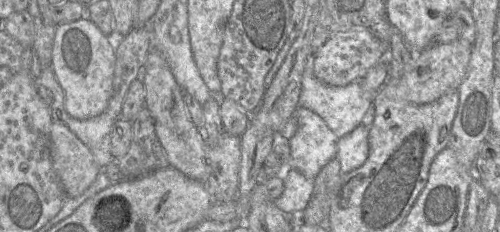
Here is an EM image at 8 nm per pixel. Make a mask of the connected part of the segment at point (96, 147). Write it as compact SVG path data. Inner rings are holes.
M106 111L86 120L69 117L65 125L91 151L101 171L112 160L111 136L115 119Z

